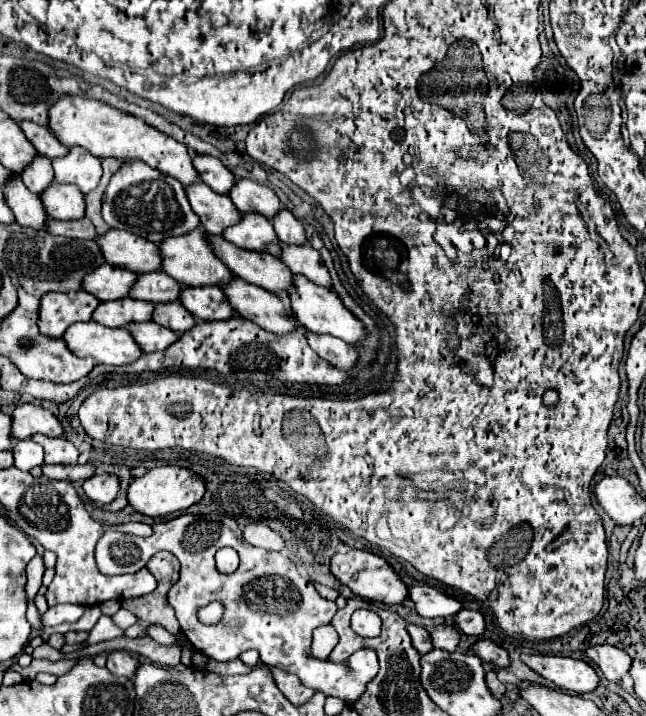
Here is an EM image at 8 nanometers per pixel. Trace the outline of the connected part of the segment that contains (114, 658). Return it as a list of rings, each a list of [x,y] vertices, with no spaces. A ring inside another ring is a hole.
[[[115,651],[115,653],[109,653],[109,657],[107,657],[107,669],[113,675],[119,675],[119,677],[133,679],[139,665],[141,663],[133,655],[129,655],[125,651]]]

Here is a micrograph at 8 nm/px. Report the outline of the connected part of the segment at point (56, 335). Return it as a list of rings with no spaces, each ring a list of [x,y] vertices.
[[[81,291],[81,295],[45,293],[41,299],[41,307],[39,307],[39,331],[41,331],[41,335],[45,335],[49,339],[61,339],[69,325],[73,325],[77,321],[91,321],[91,315],[99,303],[101,303],[101,299],[97,299],[95,295],[91,295],[87,291]]]

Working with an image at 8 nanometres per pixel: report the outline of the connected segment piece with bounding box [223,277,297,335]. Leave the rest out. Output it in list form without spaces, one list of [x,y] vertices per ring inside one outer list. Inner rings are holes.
[[[237,277],[233,279],[233,283],[227,283],[223,291],[233,311],[257,323],[261,329],[275,335],[289,335],[297,329],[291,307],[285,307],[285,303],[275,293],[245,283],[243,279]]]

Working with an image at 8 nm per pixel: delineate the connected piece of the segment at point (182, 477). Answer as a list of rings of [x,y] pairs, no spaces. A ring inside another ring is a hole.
[[[155,467],[149,469],[143,477],[133,479],[131,485],[127,487],[127,501],[129,505],[147,517],[163,517],[163,515],[171,515],[175,511],[183,511],[187,507],[191,507],[193,503],[199,503],[203,497],[205,485],[203,479],[193,475],[191,471],[183,469],[183,467]]]

